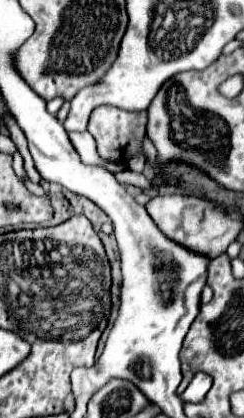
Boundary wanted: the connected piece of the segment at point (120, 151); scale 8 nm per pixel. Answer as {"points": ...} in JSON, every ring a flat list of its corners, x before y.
{"points":[[102,105,96,107,90,115,90,123,88,123,88,131,92,133,92,137,98,143,98,155,104,161,112,161,112,163,126,163,130,161,134,155,144,155,144,137,146,137,146,123,148,123,148,113,140,111,140,113,132,113,132,111,124,111,112,105]]}

